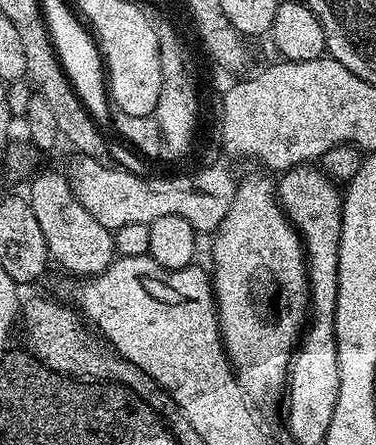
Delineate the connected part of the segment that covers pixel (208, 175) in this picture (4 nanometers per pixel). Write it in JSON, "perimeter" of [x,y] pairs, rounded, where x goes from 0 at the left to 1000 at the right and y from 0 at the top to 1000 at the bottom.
{"perimeter":[[[213,355],[213,366],[199,366],[184,382],[189,422],[247,479],[269,506],[279,506],[301,524],[324,515],[332,506],[364,506],[367,501],[402,503],[418,497],[418,488],[492,488],[503,506],[513,506],[521,524],[540,519],[580,521],[588,497],[598,497],[598,479],[609,479],[609,461],[620,456],[630,402],[614,396],[614,384],[593,366],[577,369],[569,382],[540,387],[516,402],[465,402],[463,409],[410,409],[399,398],[380,402],[356,393],[348,384],[316,384],[314,373],[279,378],[258,362],[237,355]]]}

